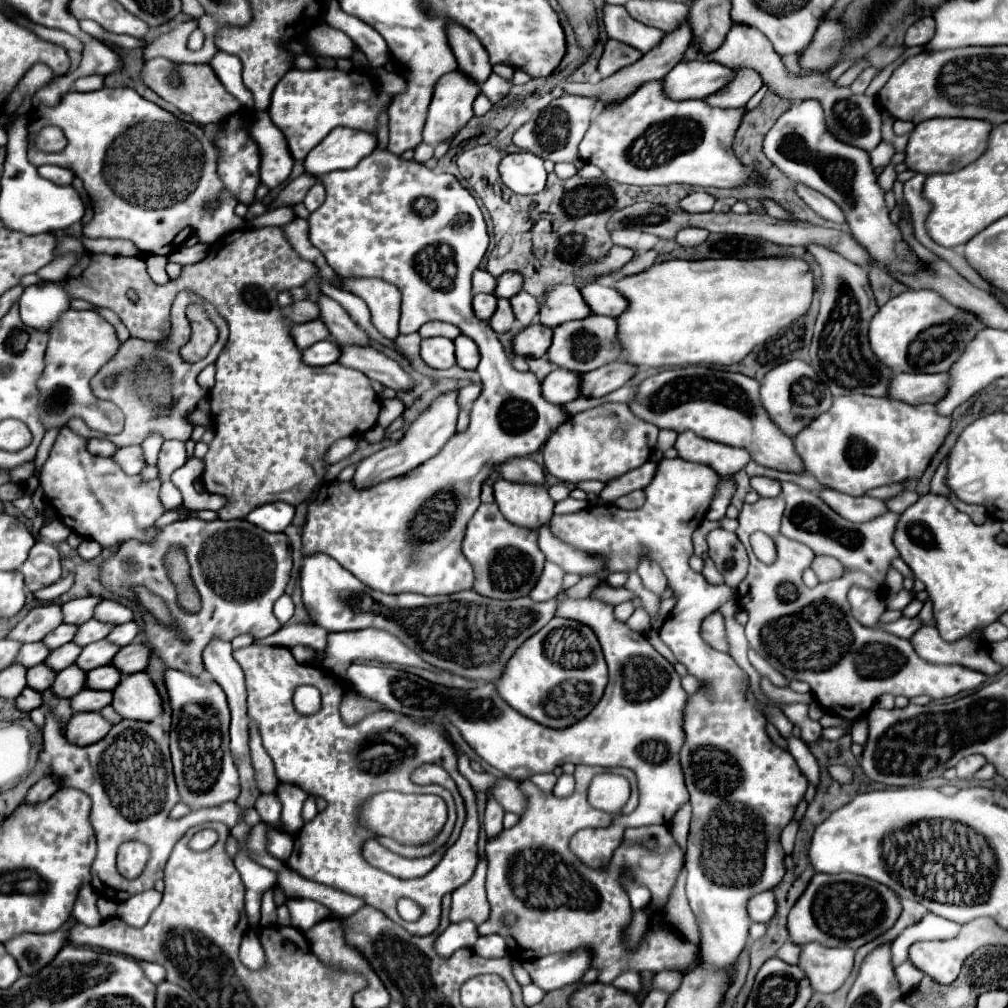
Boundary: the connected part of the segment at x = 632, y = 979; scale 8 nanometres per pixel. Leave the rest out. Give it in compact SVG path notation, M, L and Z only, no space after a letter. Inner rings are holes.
M628 971L628 973L622 973L612 985L618 987L618 989L624 989L624 991L628 991L628 993L634 993L634 995L642 991L642 993L638 995L638 1001L642 1001L642 999L646 997L646 993L648 993L650 979L652 979L652 973L642 973L642 977L640 977L638 973ZM642 983L644 983L644 989L642 989Z

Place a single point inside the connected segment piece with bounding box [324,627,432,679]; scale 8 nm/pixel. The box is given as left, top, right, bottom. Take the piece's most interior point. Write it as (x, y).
(370, 644)

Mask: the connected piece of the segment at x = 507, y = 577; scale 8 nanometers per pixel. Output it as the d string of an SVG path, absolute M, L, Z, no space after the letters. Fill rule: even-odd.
M482 503L468 521L462 553L474 567L474 591L492 599L516 599L530 593L544 569L544 555L536 545L536 531L522 531L508 523L496 503Z

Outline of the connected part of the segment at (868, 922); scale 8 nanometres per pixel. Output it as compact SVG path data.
M816 873L812 877L812 881L808 883L806 891L802 893L802 897L796 901L796 905L790 909L788 915L788 931L790 931L790 939L796 945L806 945L806 943L820 943L824 947L850 947L850 949L858 949L866 943L870 943L872 939L880 937L882 933L886 933L898 919L898 915L902 913L902 903L898 899L898 895L882 885L876 883L872 879L854 875L854 873L838 873L838 875L826 875L826 873Z

